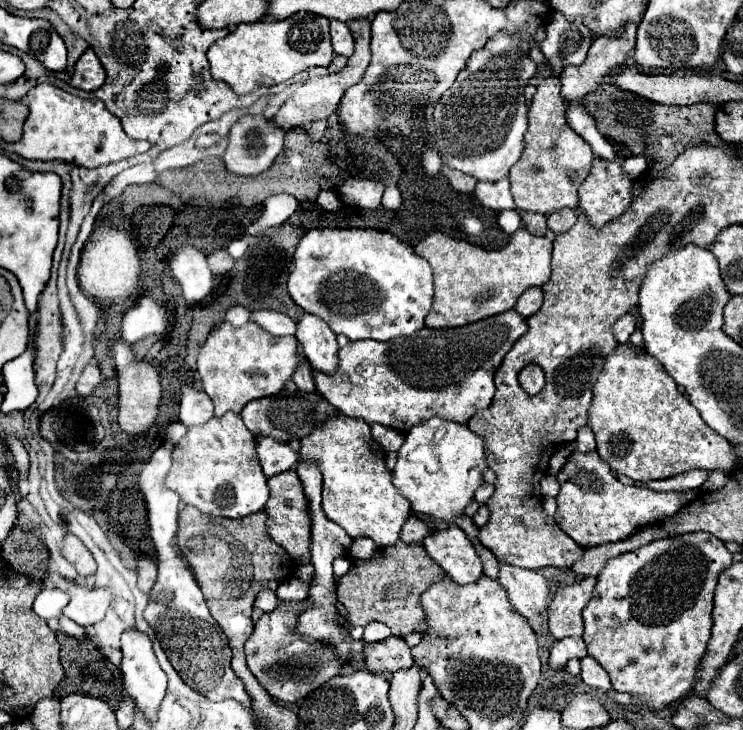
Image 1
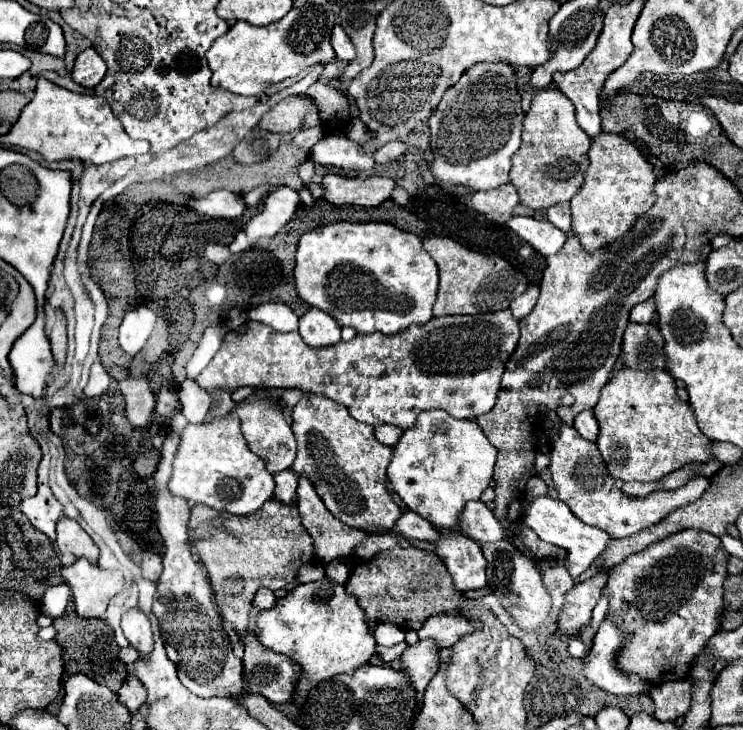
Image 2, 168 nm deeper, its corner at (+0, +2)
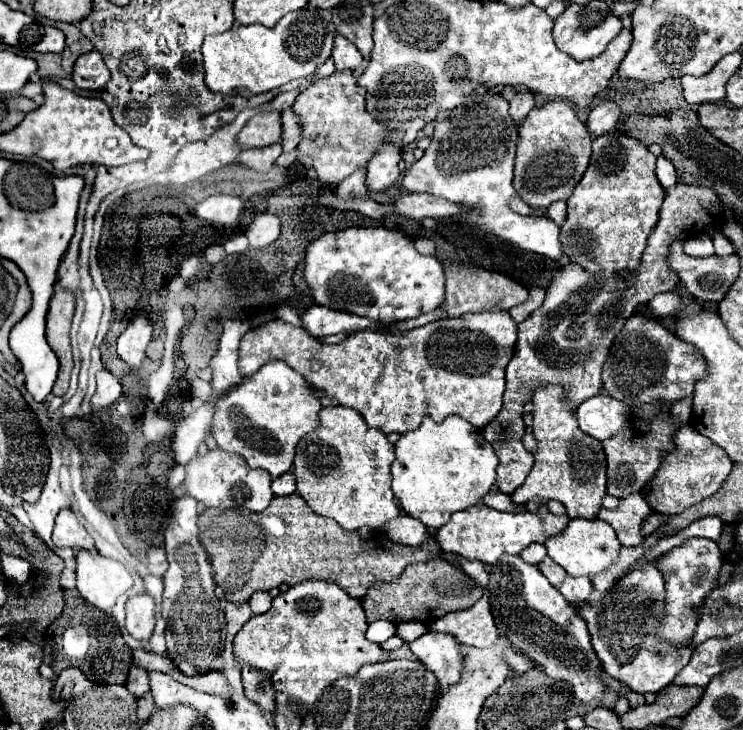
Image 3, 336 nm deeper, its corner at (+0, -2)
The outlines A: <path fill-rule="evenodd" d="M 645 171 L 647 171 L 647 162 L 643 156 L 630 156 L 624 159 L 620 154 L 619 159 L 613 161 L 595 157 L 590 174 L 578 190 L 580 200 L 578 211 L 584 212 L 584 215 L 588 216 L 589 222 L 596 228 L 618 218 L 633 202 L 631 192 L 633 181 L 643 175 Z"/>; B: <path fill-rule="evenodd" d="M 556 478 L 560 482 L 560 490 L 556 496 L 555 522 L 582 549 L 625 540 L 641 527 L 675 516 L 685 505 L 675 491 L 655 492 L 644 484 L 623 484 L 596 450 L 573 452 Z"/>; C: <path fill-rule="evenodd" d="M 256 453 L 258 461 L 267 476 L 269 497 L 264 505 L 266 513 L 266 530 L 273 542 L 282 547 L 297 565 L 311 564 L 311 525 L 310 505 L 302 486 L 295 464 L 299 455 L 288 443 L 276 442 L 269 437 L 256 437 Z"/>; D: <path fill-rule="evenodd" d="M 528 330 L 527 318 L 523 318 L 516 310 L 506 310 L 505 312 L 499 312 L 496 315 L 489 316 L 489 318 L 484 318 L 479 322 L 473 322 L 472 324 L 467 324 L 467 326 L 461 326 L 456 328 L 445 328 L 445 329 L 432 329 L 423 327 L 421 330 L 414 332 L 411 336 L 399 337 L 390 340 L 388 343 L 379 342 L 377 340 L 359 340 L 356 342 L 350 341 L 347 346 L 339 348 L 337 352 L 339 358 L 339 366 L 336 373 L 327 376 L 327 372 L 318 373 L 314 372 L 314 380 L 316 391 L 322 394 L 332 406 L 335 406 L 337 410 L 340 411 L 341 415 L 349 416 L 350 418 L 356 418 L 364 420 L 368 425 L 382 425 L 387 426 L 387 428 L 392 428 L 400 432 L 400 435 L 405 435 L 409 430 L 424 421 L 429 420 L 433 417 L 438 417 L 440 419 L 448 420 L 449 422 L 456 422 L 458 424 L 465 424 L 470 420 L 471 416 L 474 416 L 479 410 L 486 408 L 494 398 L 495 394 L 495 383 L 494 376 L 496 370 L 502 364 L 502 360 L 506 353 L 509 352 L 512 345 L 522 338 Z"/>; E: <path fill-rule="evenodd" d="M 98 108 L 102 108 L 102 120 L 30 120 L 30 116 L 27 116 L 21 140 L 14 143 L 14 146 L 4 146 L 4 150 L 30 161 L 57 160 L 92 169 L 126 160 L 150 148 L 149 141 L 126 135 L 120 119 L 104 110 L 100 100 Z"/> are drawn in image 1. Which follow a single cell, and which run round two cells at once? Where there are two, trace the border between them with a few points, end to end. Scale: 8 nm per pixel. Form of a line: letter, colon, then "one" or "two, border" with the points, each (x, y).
A: two, border (623, 158), (620, 161), (620, 169), (633, 180)
B: one
C: two, border (294, 469), (286, 469), (267, 478)
D: one
E: one

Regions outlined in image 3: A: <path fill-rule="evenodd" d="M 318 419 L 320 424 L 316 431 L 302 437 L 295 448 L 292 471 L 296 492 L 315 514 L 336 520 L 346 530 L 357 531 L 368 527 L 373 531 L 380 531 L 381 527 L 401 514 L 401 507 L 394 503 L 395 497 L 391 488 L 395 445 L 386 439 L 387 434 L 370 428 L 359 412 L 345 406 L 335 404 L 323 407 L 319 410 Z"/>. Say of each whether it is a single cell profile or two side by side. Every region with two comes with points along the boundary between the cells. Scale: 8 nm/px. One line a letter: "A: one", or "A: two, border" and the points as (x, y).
A: one

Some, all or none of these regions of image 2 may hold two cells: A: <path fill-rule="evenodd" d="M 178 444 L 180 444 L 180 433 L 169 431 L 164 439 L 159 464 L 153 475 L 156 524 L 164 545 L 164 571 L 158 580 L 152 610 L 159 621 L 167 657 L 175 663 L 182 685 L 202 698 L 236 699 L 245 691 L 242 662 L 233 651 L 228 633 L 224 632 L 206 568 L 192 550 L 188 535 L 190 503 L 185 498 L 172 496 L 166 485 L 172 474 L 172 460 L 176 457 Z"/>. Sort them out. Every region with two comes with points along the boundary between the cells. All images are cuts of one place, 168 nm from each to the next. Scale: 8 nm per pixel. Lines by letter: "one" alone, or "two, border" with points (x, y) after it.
A: one

